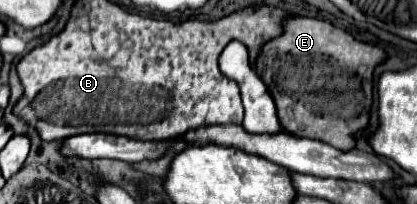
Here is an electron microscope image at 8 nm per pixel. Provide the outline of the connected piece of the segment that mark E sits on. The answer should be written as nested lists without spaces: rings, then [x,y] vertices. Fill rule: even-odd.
[[[289,16],[281,28],[283,32],[271,38],[255,60],[255,70],[275,100],[281,128],[293,136],[321,140],[349,152],[355,146],[353,134],[369,122],[373,98],[371,76],[373,68],[385,58],[385,52],[381,48],[373,50],[371,44],[357,42],[345,30],[317,18]]]

